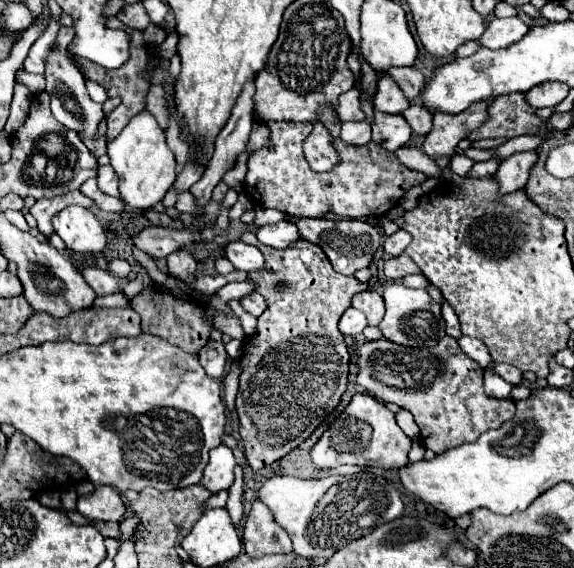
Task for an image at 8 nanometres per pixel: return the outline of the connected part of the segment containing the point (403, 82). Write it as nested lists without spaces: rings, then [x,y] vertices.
[[[388,68],[384,74],[390,76],[402,88],[402,92],[406,94],[408,100],[422,104],[418,96],[420,96],[420,90],[424,86],[424,76],[416,68]]]

